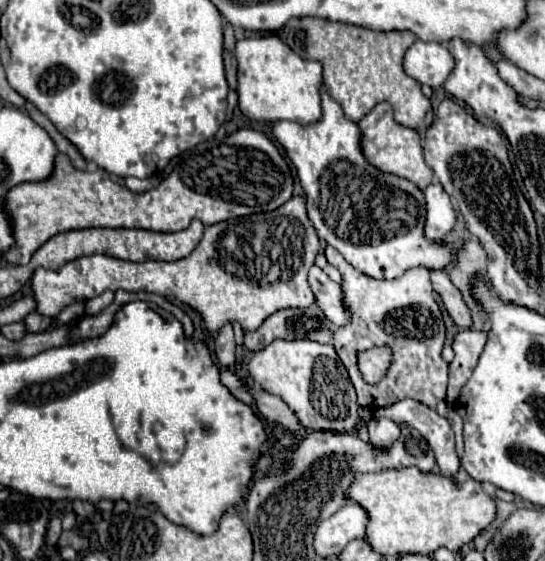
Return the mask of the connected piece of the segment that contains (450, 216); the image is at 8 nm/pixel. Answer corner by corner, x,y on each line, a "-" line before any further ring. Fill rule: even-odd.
438,181
428,185
424,189
424,195
426,195
426,237
446,239
446,235
454,229
456,223
454,205

